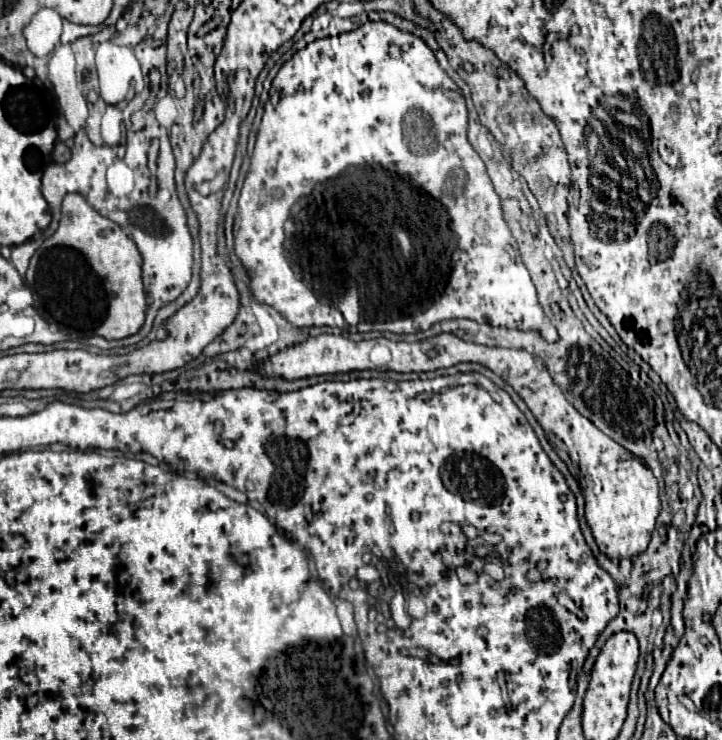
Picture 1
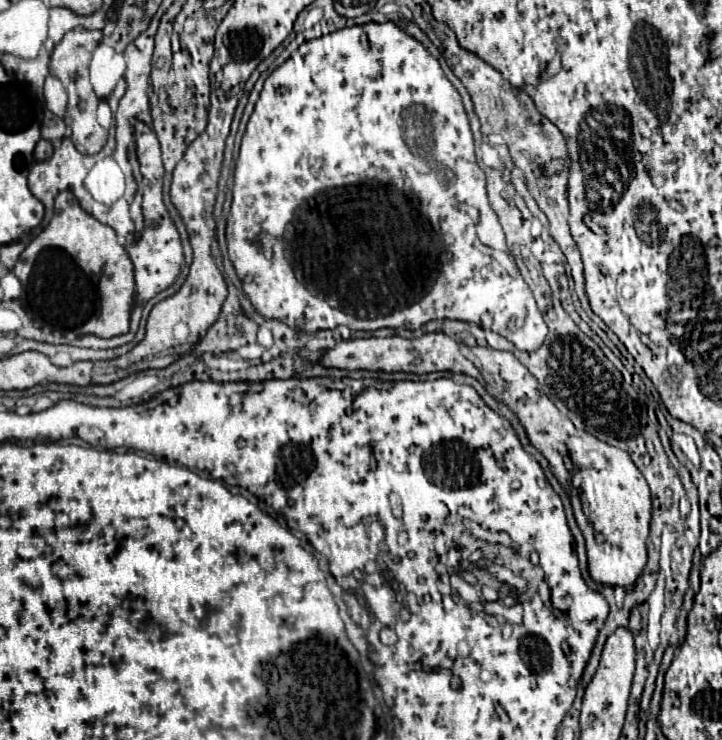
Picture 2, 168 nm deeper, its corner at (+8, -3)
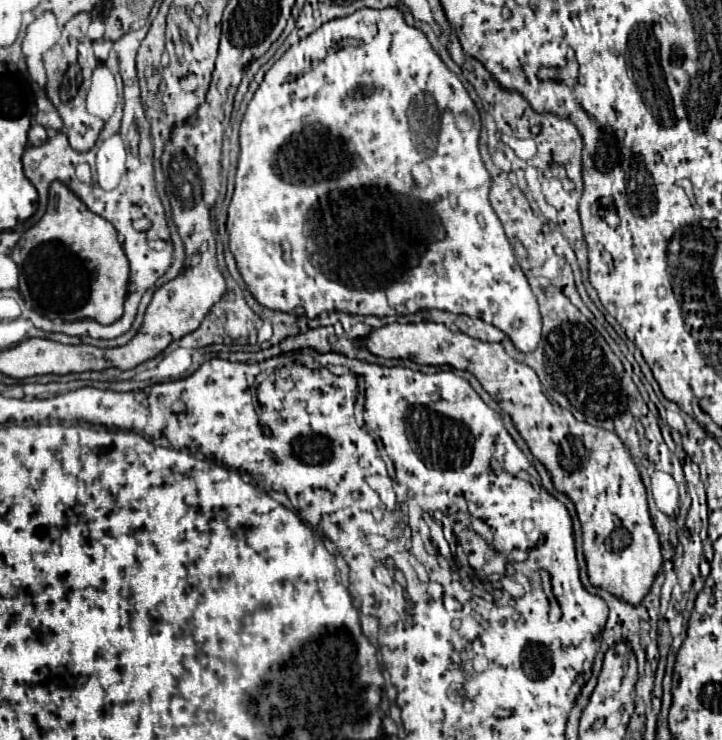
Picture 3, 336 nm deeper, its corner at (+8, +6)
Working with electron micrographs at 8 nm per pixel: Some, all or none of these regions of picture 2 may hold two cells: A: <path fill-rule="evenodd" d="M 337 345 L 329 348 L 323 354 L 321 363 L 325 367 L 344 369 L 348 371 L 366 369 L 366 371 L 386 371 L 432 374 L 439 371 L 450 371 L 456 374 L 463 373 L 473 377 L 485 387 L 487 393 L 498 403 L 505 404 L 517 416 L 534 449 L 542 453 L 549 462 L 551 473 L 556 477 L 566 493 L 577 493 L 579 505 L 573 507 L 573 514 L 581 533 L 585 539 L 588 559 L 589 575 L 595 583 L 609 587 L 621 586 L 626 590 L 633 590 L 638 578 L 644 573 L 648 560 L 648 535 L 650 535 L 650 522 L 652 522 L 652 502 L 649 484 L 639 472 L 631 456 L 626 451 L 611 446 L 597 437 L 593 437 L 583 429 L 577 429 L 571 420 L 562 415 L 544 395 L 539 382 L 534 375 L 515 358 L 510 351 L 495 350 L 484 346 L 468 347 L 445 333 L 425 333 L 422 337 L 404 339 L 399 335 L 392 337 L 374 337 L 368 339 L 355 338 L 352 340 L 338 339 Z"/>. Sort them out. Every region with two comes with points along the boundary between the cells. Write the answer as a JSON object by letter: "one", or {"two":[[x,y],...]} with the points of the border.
{"A":"one"}

